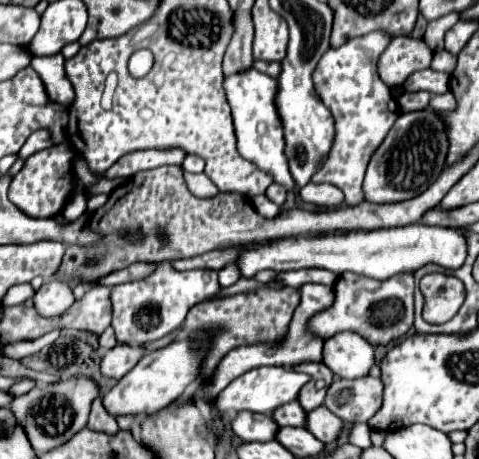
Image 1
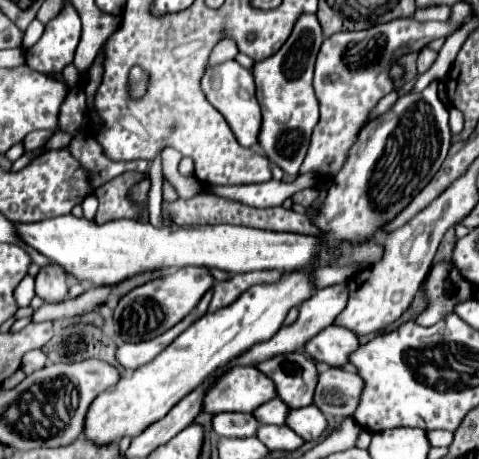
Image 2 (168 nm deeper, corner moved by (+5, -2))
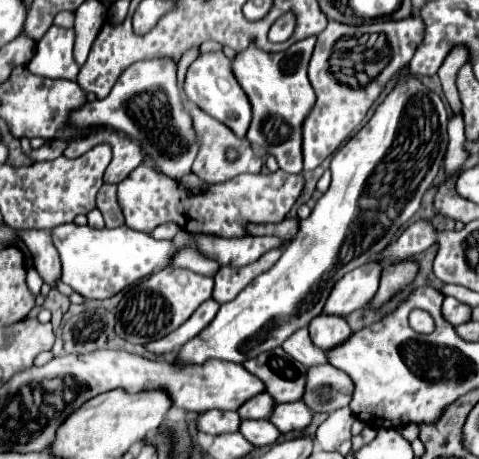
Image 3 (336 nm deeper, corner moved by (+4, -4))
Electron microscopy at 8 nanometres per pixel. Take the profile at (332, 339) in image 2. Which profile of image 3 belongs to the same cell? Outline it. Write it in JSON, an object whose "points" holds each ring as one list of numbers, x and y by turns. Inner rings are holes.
{"points":[[316,316,312,322,310,322,310,338,312,342,328,352,340,344,344,344,350,336,352,336,352,330,348,326,348,322,340,316]]}

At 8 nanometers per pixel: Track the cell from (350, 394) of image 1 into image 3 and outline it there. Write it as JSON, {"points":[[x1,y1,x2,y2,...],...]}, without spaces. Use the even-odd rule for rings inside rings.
{"points":[[332,364,312,366,306,374,304,404,312,412,334,412,350,404,354,382,346,372,340,372]]}

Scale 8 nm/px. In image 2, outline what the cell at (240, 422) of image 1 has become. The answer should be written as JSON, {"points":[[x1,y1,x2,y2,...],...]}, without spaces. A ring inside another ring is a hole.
{"points":[[217,414,213,416,213,430,219,436,227,438,245,438,255,436,255,430,259,428,259,422,253,418,253,414]]}

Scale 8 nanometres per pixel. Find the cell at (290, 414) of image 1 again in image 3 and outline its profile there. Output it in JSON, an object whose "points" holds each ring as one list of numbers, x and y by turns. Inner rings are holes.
{"points":[[262,392,256,396,256,400,248,400,246,404,242,404,238,414,242,416,242,420,268,420,272,416,274,404,276,402,266,392]]}

